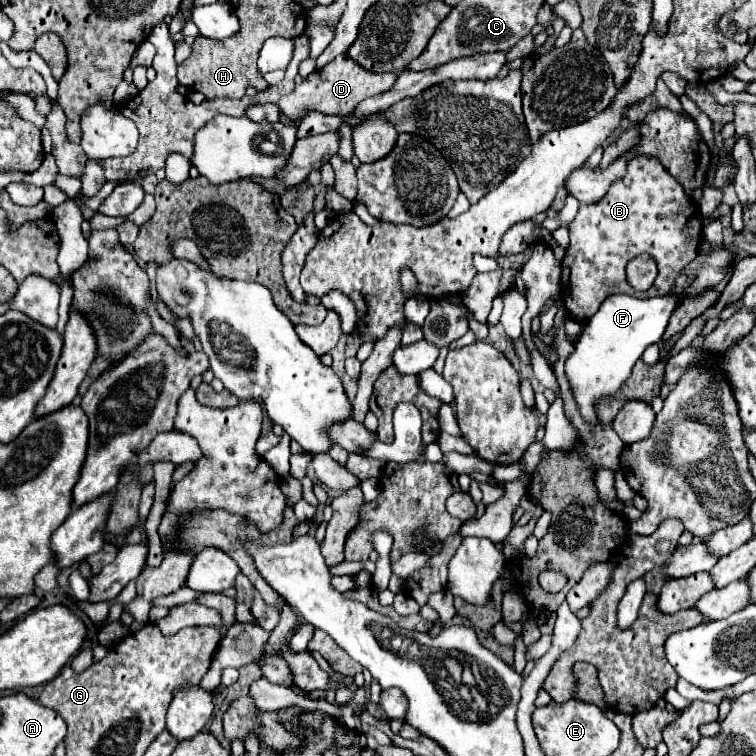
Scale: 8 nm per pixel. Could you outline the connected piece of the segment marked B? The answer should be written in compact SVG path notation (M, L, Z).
M637 154L629 160L625 176L613 182L599 202L579 206L569 234L571 242L563 258L567 262L569 256L569 294L567 286L563 286L561 300L571 318L585 322L599 310L607 296L637 294L625 278L625 266L639 254L653 256L659 268L653 286L643 296L671 294L683 266L697 256L703 240L703 216L699 206L657 158Z

